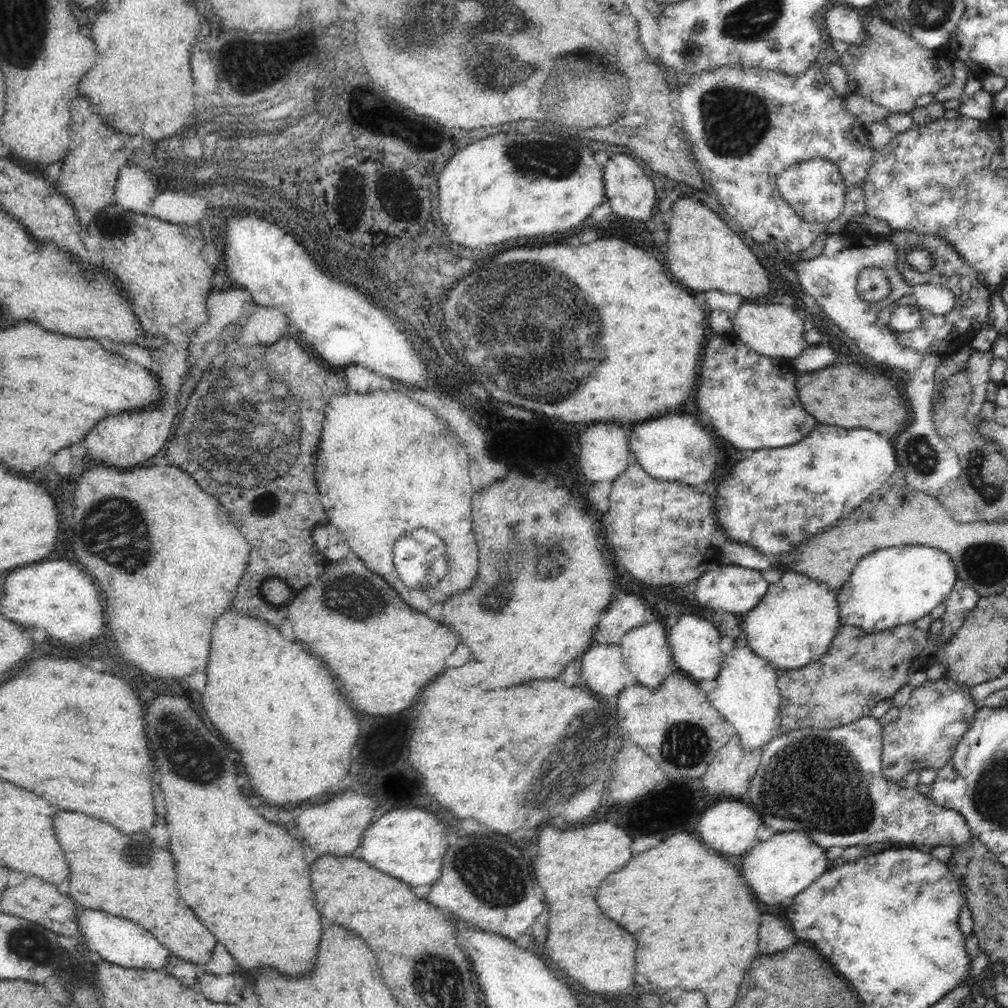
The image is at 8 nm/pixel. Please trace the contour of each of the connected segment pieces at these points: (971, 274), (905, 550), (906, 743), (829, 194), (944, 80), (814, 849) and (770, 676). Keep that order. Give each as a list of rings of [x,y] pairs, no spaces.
[[[904,230],[894,231],[886,241],[896,245],[898,254],[901,259],[904,258],[906,250],[910,246],[925,246],[930,252],[932,259],[936,261],[937,266],[930,272],[924,272],[924,274],[918,274],[911,271],[908,265],[904,262],[900,262],[897,266],[901,271],[905,282],[912,287],[920,285],[939,285],[948,288],[956,298],[954,308],[946,314],[936,315],[932,314],[929,310],[920,307],[916,301],[916,297],[912,295],[904,296],[897,302],[886,306],[884,310],[881,310],[878,314],[878,327],[887,329],[890,323],[890,316],[900,306],[912,306],[918,308],[920,316],[922,317],[922,324],[916,330],[906,332],[898,335],[897,342],[899,345],[906,349],[914,349],[916,351],[922,351],[924,353],[932,353],[940,356],[952,355],[954,352],[960,350],[960,348],[970,345],[972,338],[976,336],[978,330],[987,326],[988,314],[990,314],[991,300],[996,295],[995,292],[990,291],[983,282],[977,280],[978,273],[972,269],[970,264],[966,263],[962,257],[952,248],[941,236],[928,236],[918,232],[906,232]]]
[[[900,546],[867,554],[837,590],[840,624],[857,626],[865,633],[885,631],[915,623],[940,603],[945,603],[958,580],[949,554],[928,546]]]
[[[951,678],[924,682],[913,688],[910,700],[902,706],[899,717],[883,725],[883,774],[890,782],[900,784],[912,770],[938,771],[954,756],[954,748],[970,726],[975,712],[980,708],[970,699],[970,688],[956,684]]]
[[[815,158],[789,166],[777,180],[782,198],[793,207],[793,212],[808,222],[830,222],[838,218],[846,202],[846,183],[838,165],[830,160]]]
[[[864,16],[864,27],[866,27],[866,44],[862,44],[862,46],[850,44],[848,50],[838,58],[838,63],[843,67],[847,80],[850,82],[849,90],[853,90],[853,93],[870,98],[874,104],[888,108],[890,113],[909,113],[915,107],[917,98],[923,94],[935,95],[940,88],[944,88],[952,82],[954,78],[953,65],[947,55],[942,54],[940,50],[922,46],[908,32],[902,32],[896,26],[884,22],[884,18],[880,20],[876,16]]]
[[[804,831],[776,832],[766,841],[758,841],[742,864],[742,874],[758,902],[766,906],[788,906],[796,894],[809,888],[826,872],[826,850],[820,848]]]
[[[744,644],[734,646],[727,655],[723,655],[718,676],[712,685],[707,686],[708,702],[725,717],[727,726],[738,735],[744,752],[762,749],[778,736],[782,721],[782,700],[777,686],[779,675],[779,670],[767,660],[756,656],[754,651]]]

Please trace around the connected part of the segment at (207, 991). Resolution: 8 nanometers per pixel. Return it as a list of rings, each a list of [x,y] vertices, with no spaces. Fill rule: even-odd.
[[[202,971],[193,988],[212,1002],[236,1005],[243,997],[244,984],[242,976],[211,975]]]

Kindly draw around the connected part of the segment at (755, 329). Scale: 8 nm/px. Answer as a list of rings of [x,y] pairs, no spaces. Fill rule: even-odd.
[[[742,304],[731,319],[736,336],[750,350],[762,356],[786,359],[796,358],[810,344],[805,341],[804,319],[798,312],[798,306],[790,304]]]

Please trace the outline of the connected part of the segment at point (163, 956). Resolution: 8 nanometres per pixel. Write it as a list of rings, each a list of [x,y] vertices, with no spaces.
[[[79,908],[77,912],[77,926],[79,926],[79,931],[82,935],[82,945],[92,950],[92,952],[98,952],[100,958],[110,964],[130,967],[131,969],[160,971],[171,957],[171,952],[165,946],[162,946],[162,943],[150,931],[124,918],[114,918],[114,916],[108,916],[104,912],[98,912],[98,910]]]

